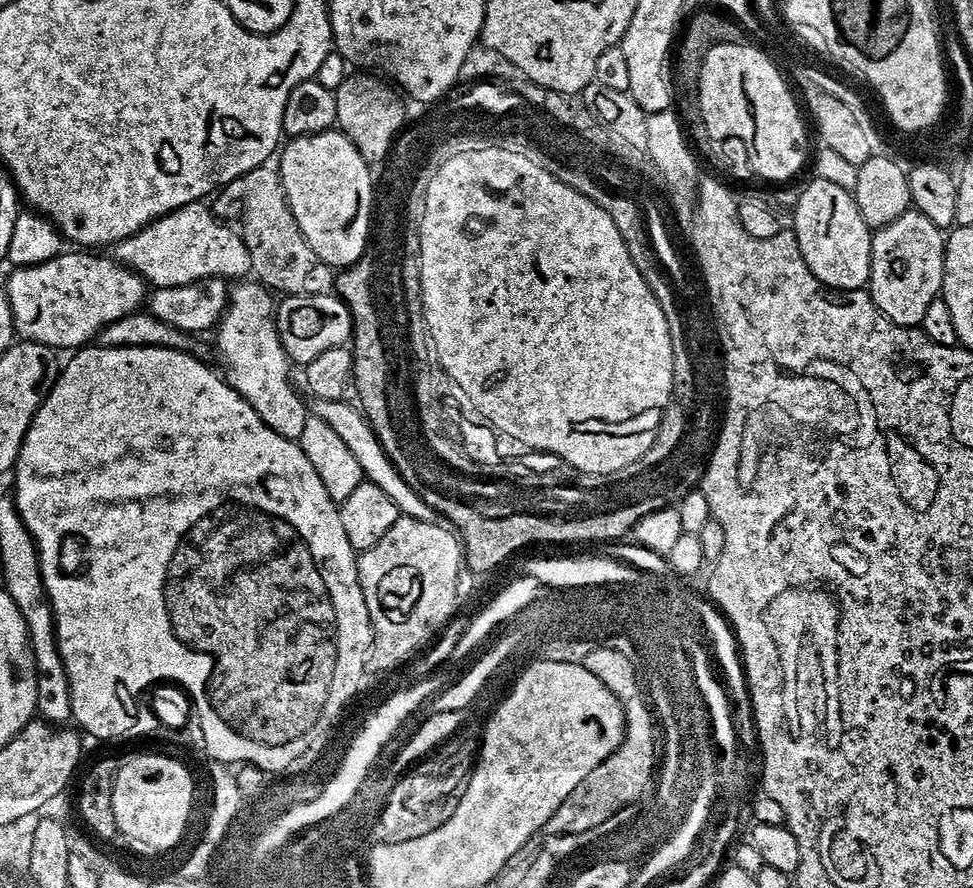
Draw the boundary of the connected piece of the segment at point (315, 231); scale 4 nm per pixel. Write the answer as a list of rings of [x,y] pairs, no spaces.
[[[333,130],[330,132],[323,132],[317,136],[301,136],[299,138],[293,139],[292,144],[288,149],[285,147],[284,152],[284,161],[281,164],[278,164],[278,171],[280,177],[284,180],[284,189],[288,195],[288,201],[292,207],[292,213],[294,218],[298,222],[298,226],[302,230],[302,234],[306,238],[306,242],[310,242],[310,246],[314,250],[314,254],[318,258],[322,258],[322,262],[329,264],[334,270],[343,270],[349,268],[351,264],[356,264],[363,257],[364,252],[368,248],[369,239],[373,230],[373,221],[374,221],[374,205],[377,203],[377,185],[374,183],[374,176],[372,180],[372,172],[370,169],[370,161],[364,157],[360,151],[354,146],[354,142],[350,139],[349,136],[344,135],[343,132],[339,130]]]

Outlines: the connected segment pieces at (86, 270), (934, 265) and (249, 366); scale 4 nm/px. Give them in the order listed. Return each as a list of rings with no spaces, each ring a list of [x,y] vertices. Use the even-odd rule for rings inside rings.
[[[84,250],[72,251],[76,252],[70,253],[71,251],[69,251],[67,254],[61,254],[56,260],[51,260],[45,264],[39,264],[33,268],[17,268],[11,273],[13,275],[12,281],[6,285],[8,300],[12,304],[12,313],[14,314],[17,333],[29,344],[44,344],[47,348],[55,348],[57,350],[63,350],[63,348],[80,350],[85,346],[91,345],[93,341],[99,337],[100,331],[106,326],[110,326],[114,322],[118,322],[127,316],[133,316],[133,314],[141,311],[141,309],[145,307],[146,292],[144,294],[144,288],[146,289],[146,281],[144,277],[139,276],[137,272],[133,272],[130,268],[125,268],[123,264],[117,262],[115,259],[109,258],[109,260],[107,260],[104,254],[89,254]]]
[[[909,210],[872,238],[870,291],[878,310],[890,322],[903,328],[920,328],[930,304],[941,299],[944,290],[945,233],[926,214]]]
[[[248,282],[237,283],[231,289],[227,311],[218,325],[220,356],[228,364],[244,364],[240,368],[238,391],[250,402],[250,406],[254,406],[262,422],[266,422],[274,434],[282,434],[282,438],[299,442],[302,430],[306,430],[306,422],[310,419],[310,408],[288,381],[294,365],[280,340],[280,327],[276,324],[277,301],[263,284],[244,283]]]

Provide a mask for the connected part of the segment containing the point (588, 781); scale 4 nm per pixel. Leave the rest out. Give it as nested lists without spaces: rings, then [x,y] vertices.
[[[599,651],[588,659],[584,666],[600,679],[615,696],[620,697],[620,703],[624,705],[624,745],[617,750],[598,770],[594,770],[584,779],[582,786],[570,794],[550,818],[546,829],[549,837],[575,836],[576,833],[592,828],[592,825],[600,824],[607,820],[608,816],[616,812],[617,808],[625,811],[634,809],[640,799],[651,793],[654,781],[658,776],[658,743],[651,737],[651,730],[656,726],[648,720],[644,712],[646,702],[642,700],[641,693],[637,691],[635,680],[632,678],[632,670],[629,661],[621,656],[614,656],[612,652]]]

